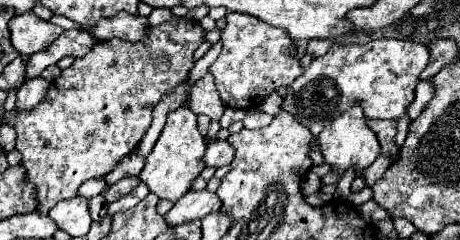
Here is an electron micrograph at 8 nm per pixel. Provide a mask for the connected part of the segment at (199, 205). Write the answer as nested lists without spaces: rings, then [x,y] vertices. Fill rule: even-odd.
[[[191,190],[175,202],[175,206],[167,212],[165,220],[169,224],[183,224],[195,218],[205,218],[207,214],[219,212],[219,210],[221,210],[221,200],[215,192]]]

